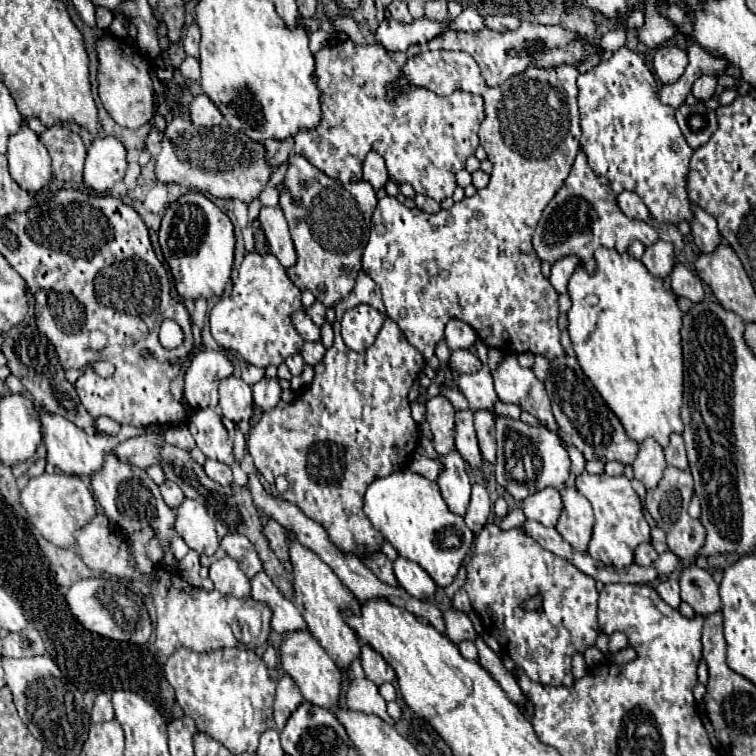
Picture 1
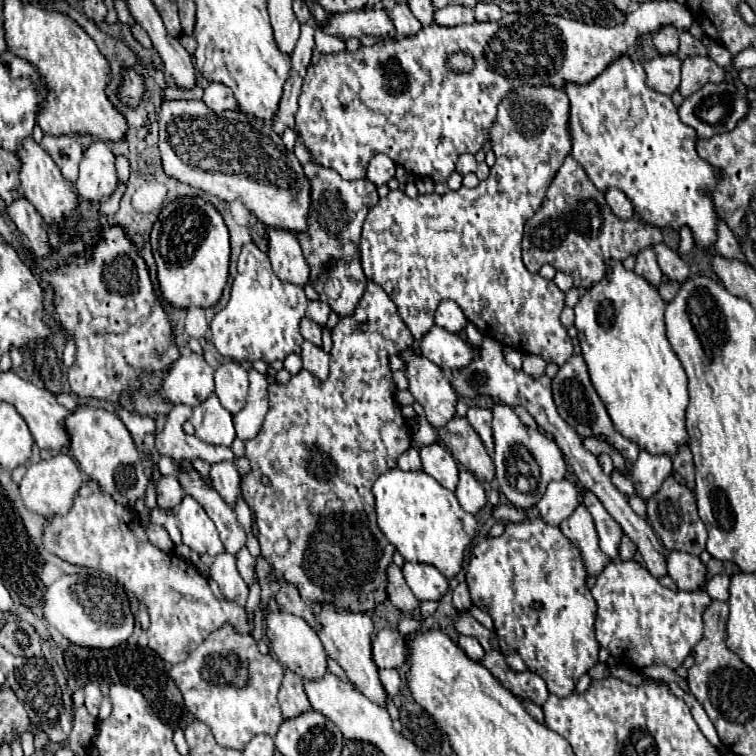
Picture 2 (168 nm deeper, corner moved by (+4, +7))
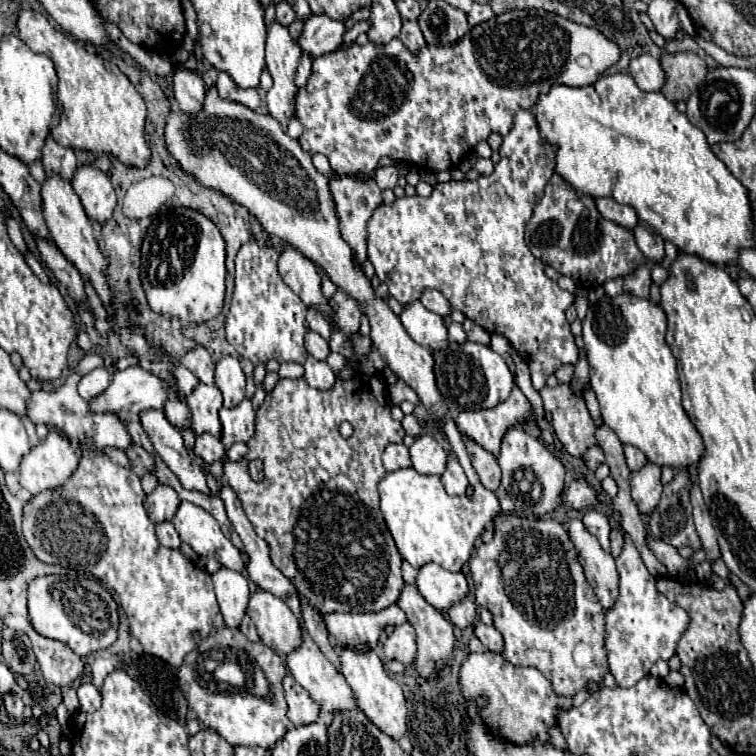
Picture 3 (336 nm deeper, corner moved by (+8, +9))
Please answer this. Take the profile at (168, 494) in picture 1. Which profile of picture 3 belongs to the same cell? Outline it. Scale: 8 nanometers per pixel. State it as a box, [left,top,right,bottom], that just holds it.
[145,484,181,522]

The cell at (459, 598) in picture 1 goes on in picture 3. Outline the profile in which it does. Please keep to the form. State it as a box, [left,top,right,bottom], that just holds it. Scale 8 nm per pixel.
[447,598,477,630]

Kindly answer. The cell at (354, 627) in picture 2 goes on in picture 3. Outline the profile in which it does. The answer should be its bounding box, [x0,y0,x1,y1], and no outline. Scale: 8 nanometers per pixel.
[341,648,407,740]

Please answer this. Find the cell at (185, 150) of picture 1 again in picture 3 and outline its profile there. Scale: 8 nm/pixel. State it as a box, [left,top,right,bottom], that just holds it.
[165,86,447,420]

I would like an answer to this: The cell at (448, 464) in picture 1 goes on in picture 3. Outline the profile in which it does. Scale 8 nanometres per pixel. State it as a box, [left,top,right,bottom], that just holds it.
[409,434,447,476]

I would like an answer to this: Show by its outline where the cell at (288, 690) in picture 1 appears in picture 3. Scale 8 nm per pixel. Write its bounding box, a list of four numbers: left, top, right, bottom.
[283,674,321,726]

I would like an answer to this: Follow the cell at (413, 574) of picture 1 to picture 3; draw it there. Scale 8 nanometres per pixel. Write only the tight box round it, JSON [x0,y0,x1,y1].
[417,564,469,610]

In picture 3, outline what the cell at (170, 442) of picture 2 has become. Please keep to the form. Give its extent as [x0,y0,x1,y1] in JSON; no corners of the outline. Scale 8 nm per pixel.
[195,434,227,464]

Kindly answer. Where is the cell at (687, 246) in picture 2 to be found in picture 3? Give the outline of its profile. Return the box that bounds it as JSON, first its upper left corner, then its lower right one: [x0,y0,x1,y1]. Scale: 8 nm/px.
[660,241,679,269]

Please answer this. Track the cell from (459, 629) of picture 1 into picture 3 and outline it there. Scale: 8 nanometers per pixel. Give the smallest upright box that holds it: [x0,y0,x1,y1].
[475,622,503,652]

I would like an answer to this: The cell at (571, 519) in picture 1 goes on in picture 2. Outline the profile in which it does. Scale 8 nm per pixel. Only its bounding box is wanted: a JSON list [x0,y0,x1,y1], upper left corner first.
[559,502,611,576]

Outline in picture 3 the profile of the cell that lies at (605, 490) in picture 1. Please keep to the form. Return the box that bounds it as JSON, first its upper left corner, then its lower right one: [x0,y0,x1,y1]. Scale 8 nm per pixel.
[583,508,611,552]

